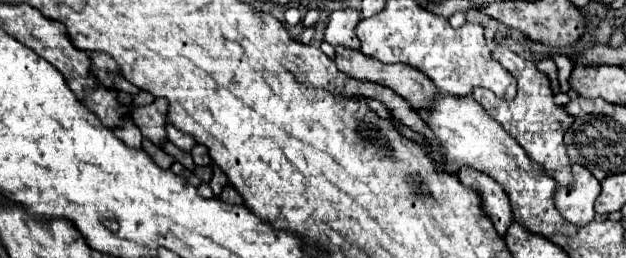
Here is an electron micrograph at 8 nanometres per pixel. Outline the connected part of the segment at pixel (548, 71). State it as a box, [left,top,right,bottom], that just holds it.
[538,60,560,94]

